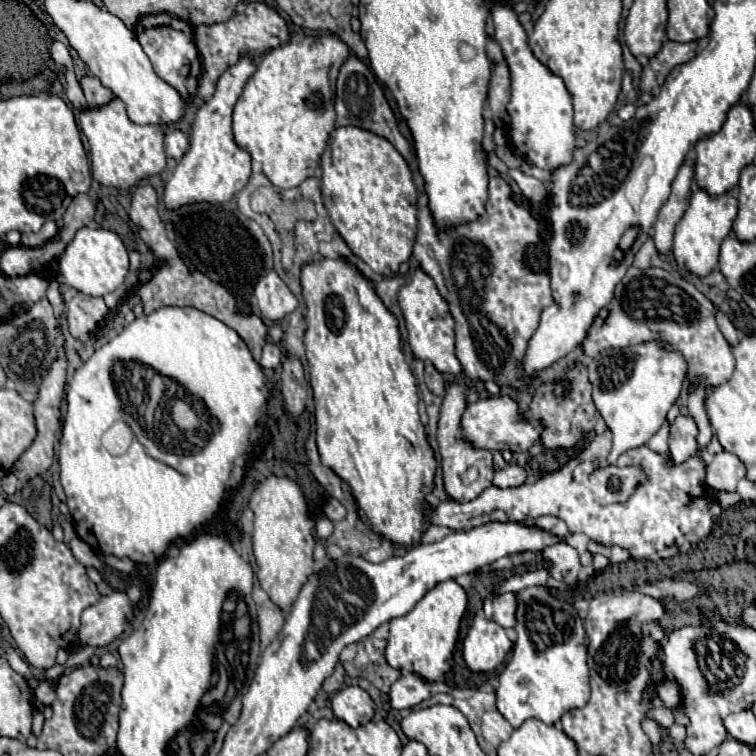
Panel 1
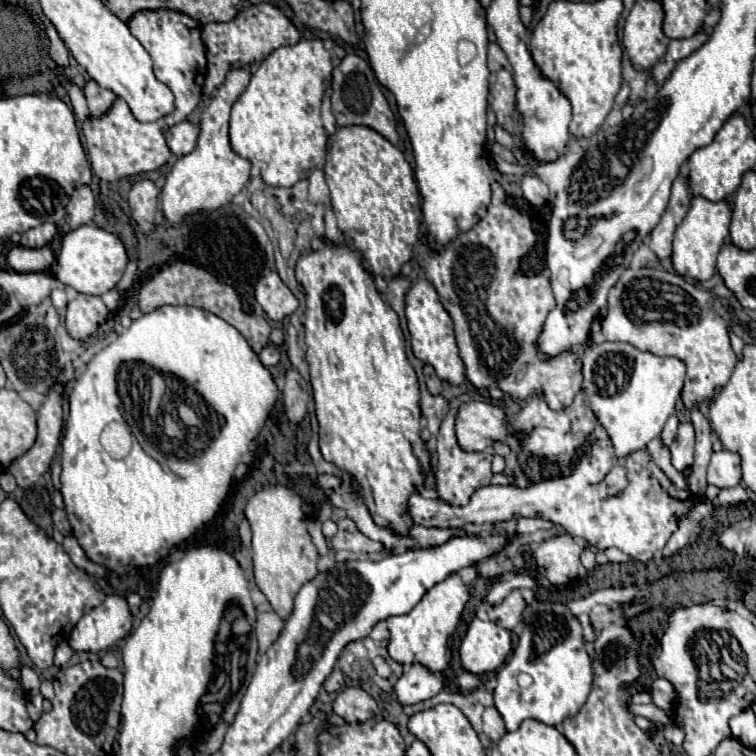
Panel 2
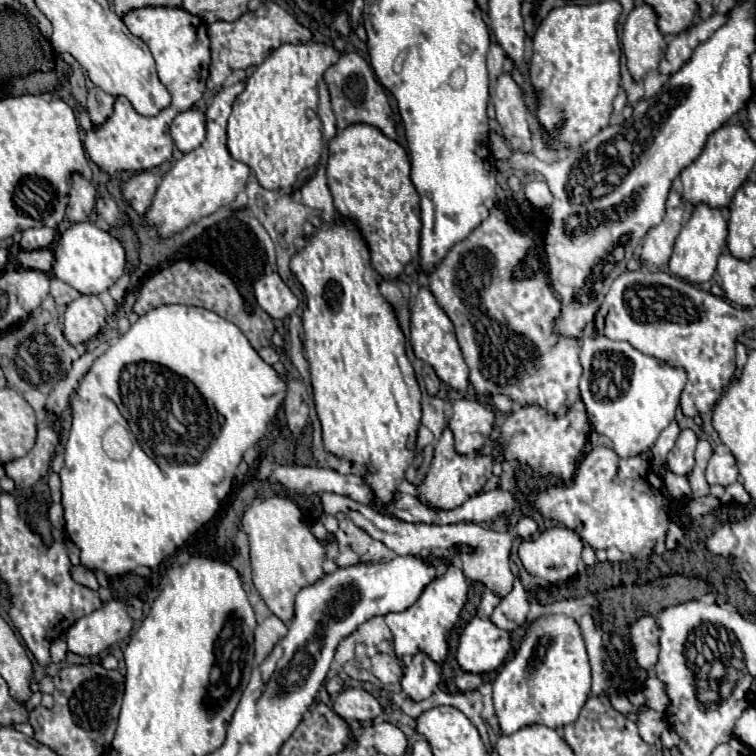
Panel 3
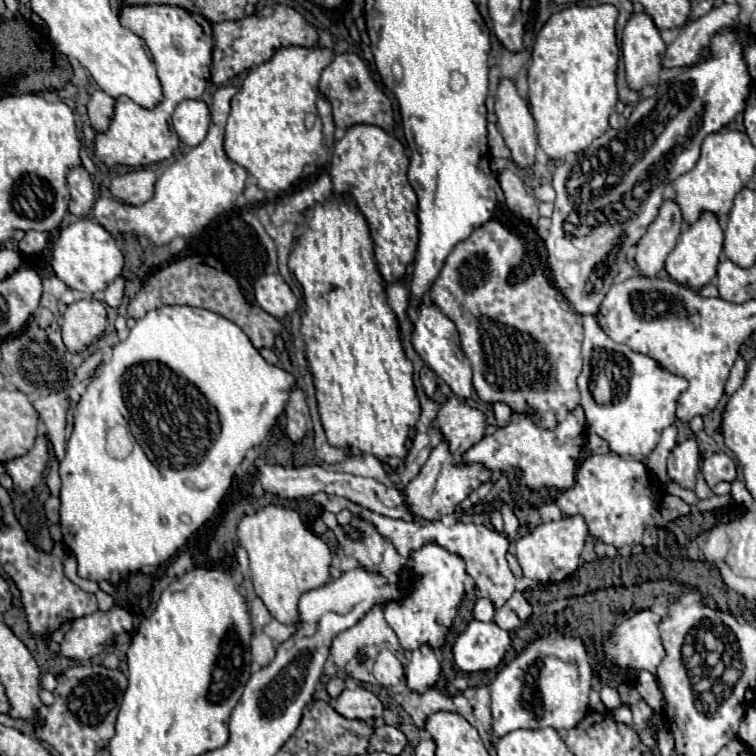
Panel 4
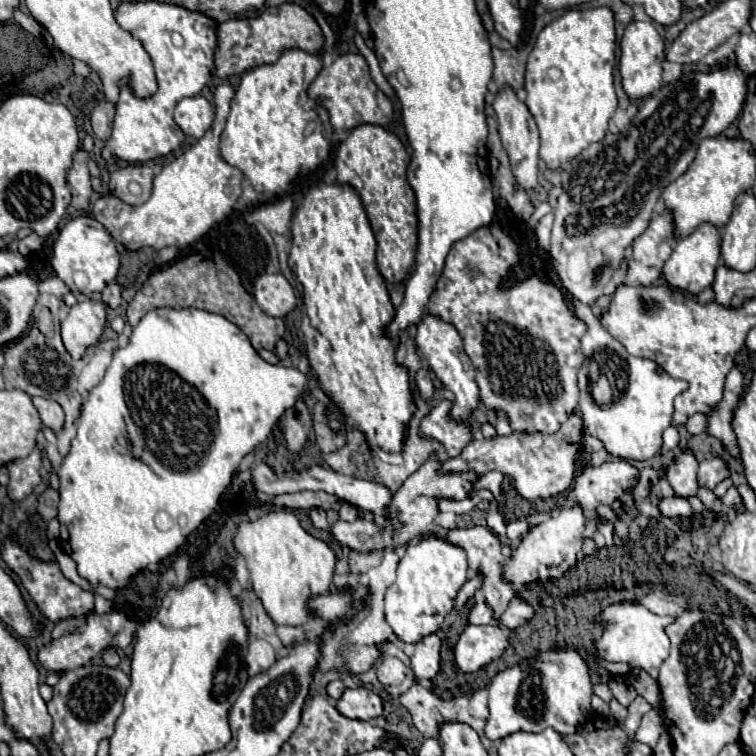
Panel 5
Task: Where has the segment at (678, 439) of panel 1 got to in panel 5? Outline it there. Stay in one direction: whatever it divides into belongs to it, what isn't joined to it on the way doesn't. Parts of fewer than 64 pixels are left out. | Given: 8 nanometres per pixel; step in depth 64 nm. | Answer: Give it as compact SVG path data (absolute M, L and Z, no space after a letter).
M690 450L674 458L674 462L668 466L668 472L666 472L666 478L674 490L674 496L678 498L696 496L696 490L698 490L696 468L698 468L698 462Z

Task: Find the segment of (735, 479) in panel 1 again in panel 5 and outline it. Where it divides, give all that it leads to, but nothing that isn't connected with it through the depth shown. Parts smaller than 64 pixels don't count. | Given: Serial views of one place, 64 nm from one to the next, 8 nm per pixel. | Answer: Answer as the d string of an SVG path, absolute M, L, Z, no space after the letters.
M710 458L710 460L700 462L700 468L698 468L698 486L714 490L716 484L720 484L728 476L730 476L728 464L724 460L720 460L720 458Z

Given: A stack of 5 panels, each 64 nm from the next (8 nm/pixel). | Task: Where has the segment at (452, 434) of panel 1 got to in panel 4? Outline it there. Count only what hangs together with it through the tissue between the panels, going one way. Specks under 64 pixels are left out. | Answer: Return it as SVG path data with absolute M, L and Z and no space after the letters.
M440 442L428 456L426 464L420 468L418 476L414 480L408 482L408 486L404 488L404 498L406 498L406 508L408 512L420 520L420 522L434 522L440 520L440 516L454 512L456 504L460 504L472 490L476 490L480 484L488 482L490 478L490 470L486 470L480 464L472 464L472 466L456 466L454 456L448 452L448 444Z

